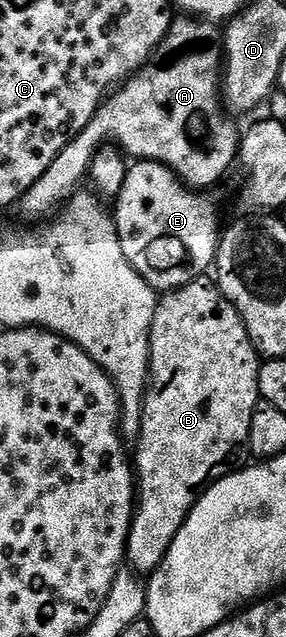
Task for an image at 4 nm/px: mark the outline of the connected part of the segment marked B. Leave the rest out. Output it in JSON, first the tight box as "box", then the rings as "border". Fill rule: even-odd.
{"box":[126,280,262,576],"border":[[[197,280],[185,286],[165,293],[157,301],[156,315],[152,321],[152,330],[148,333],[148,343],[152,349],[150,363],[150,385],[147,387],[143,400],[143,414],[141,416],[140,437],[138,446],[140,451],[134,454],[134,466],[138,471],[138,509],[132,515],[132,530],[128,534],[128,548],[126,562],[130,567],[141,570],[145,576],[151,575],[160,565],[178,532],[184,526],[188,513],[198,504],[198,500],[212,486],[213,482],[222,480],[226,475],[233,473],[241,465],[240,457],[248,450],[248,437],[250,436],[250,420],[254,416],[256,406],[262,401],[259,390],[259,370],[262,359],[252,347],[250,336],[242,324],[242,318],[234,308],[234,304],[227,302],[220,293],[219,285],[208,280]]]}

